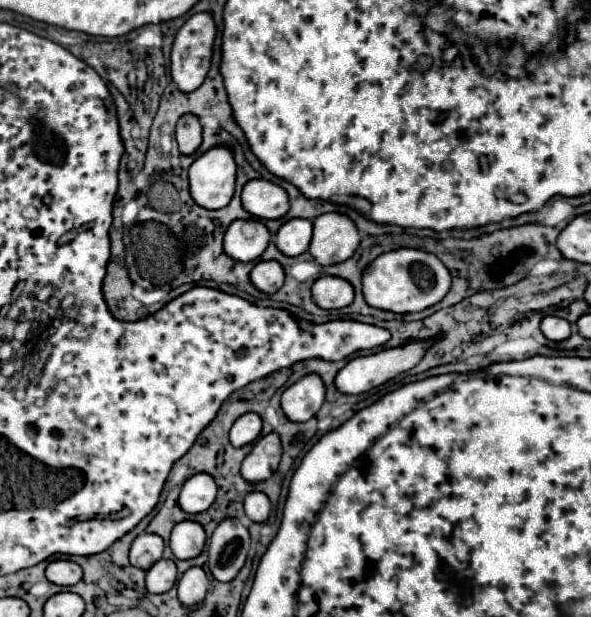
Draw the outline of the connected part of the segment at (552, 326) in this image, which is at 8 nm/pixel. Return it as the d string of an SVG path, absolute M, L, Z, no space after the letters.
M546 315L542 319L542 333L552 341L564 341L572 335L572 325L556 315Z

